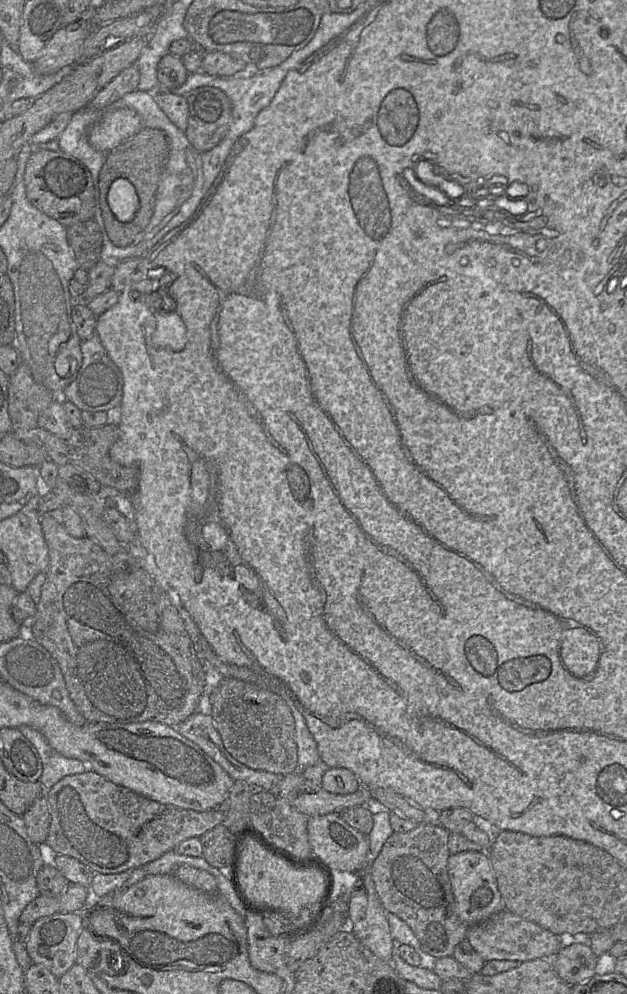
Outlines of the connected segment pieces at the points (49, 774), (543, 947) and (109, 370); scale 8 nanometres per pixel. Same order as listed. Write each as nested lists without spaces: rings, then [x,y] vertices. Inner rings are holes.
[[[53,748],[52,750],[46,750],[48,756],[46,758],[38,750],[37,752],[43,764],[43,772],[38,781],[45,790],[49,790],[66,776],[81,774],[89,770],[89,767],[83,761],[58,754]]]
[[[503,909],[491,918],[468,928],[466,939],[485,961],[528,961],[538,958],[551,959],[563,947],[559,935]]]
[[[94,334],[81,341],[82,365],[75,379],[64,389],[63,398],[81,411],[106,412],[118,408],[123,398],[123,377],[120,369],[109,357],[99,337]]]

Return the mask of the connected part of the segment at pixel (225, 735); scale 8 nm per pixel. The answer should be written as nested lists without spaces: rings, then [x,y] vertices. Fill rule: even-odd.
[[[223,678],[210,698],[214,724],[234,759],[252,769],[280,775],[296,771],[295,721],[280,695],[239,679]]]

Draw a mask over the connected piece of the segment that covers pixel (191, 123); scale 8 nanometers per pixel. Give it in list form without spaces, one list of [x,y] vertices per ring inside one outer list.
[[[203,86],[187,96],[189,115],[185,135],[192,146],[204,153],[227,135],[232,121],[232,104],[220,89]]]

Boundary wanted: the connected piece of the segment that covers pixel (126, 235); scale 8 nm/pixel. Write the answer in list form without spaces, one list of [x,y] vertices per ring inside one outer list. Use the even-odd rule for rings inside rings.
[[[143,127],[133,137],[106,153],[106,160],[99,172],[97,189],[98,205],[106,232],[111,242],[117,247],[126,247],[148,225],[155,208],[156,193],[161,175],[169,157],[168,138],[160,129]],[[118,178],[129,180],[135,187],[139,198],[139,209],[135,217],[129,222],[119,221],[107,202],[111,184]]]

